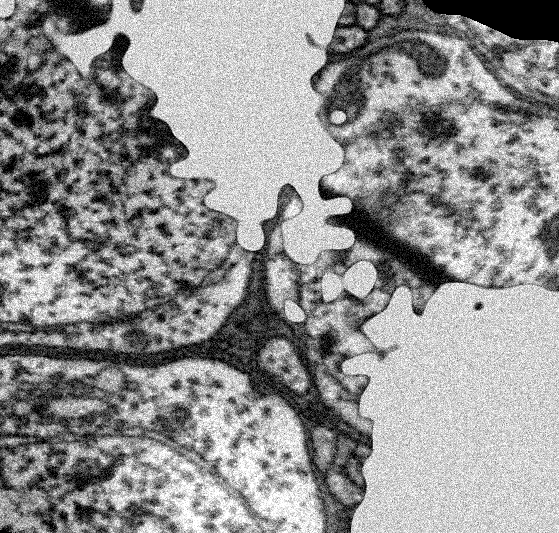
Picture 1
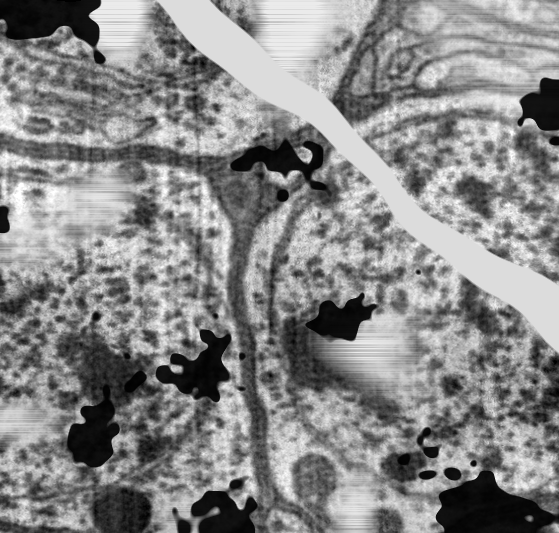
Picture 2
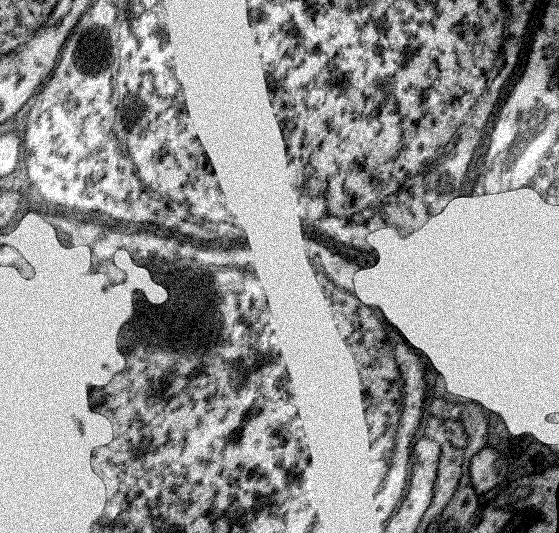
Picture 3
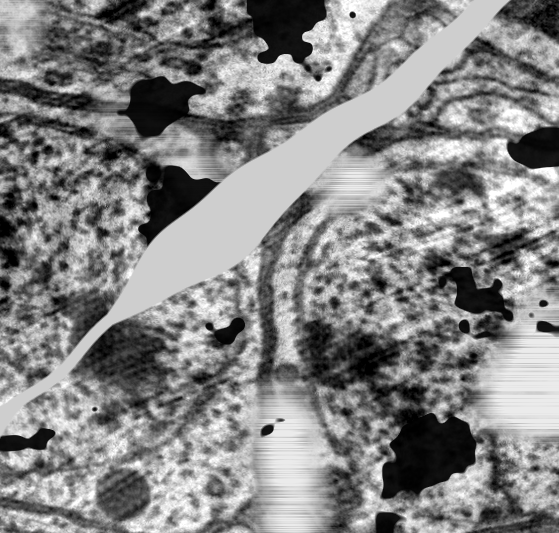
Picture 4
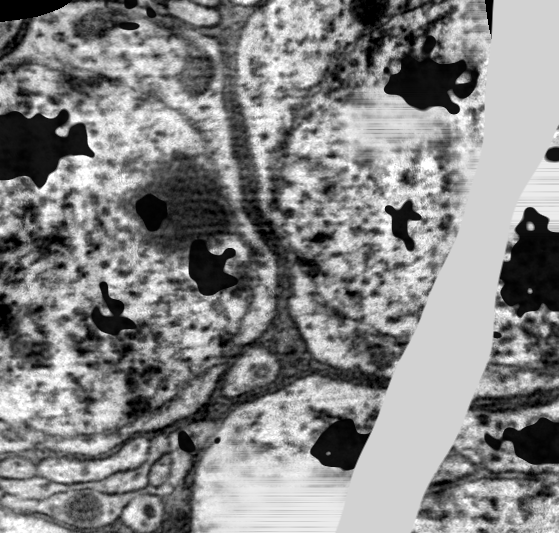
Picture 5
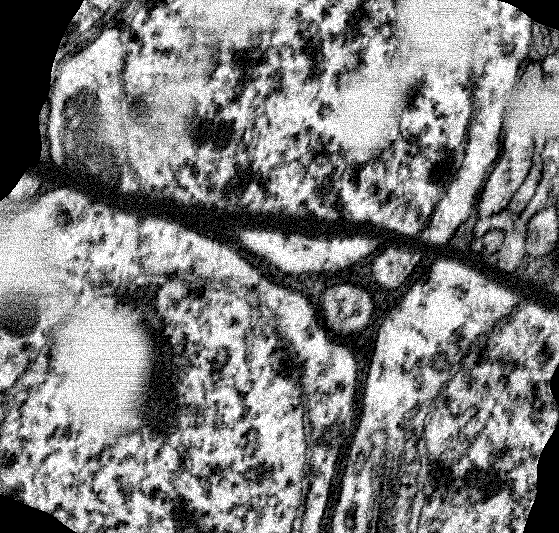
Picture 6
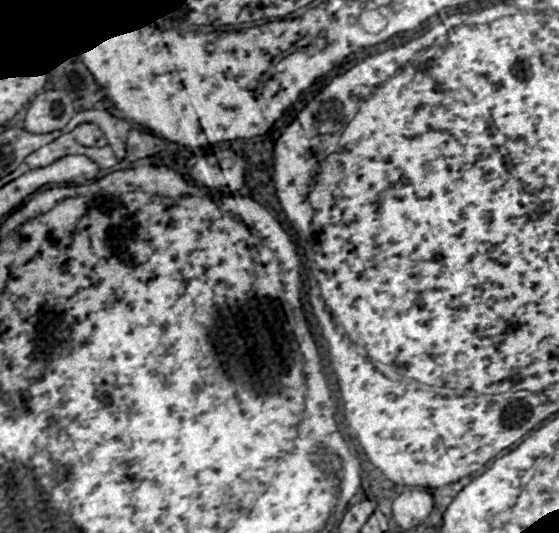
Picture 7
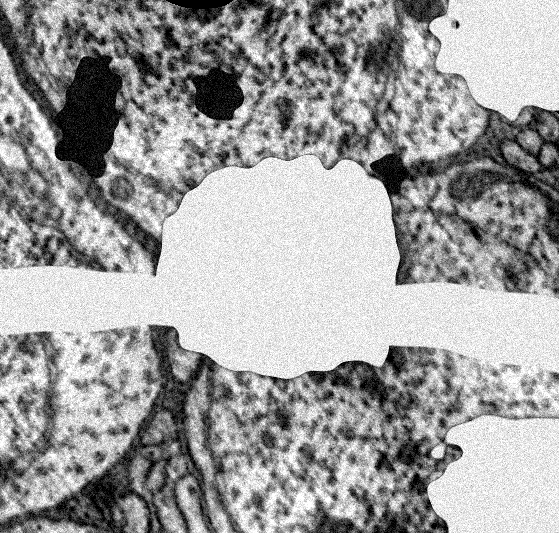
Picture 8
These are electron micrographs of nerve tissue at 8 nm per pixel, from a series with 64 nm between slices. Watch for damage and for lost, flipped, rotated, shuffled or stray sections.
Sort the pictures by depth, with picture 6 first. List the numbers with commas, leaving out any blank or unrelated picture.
6, 4, 2, 1, 3, 8, 5, 7

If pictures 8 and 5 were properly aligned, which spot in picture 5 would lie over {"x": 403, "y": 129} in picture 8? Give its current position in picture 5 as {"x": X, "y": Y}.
{"x": 280, "y": 100}

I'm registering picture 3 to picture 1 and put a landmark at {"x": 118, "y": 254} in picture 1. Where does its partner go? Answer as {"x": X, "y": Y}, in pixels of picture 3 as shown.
{"x": 383, "y": 118}

